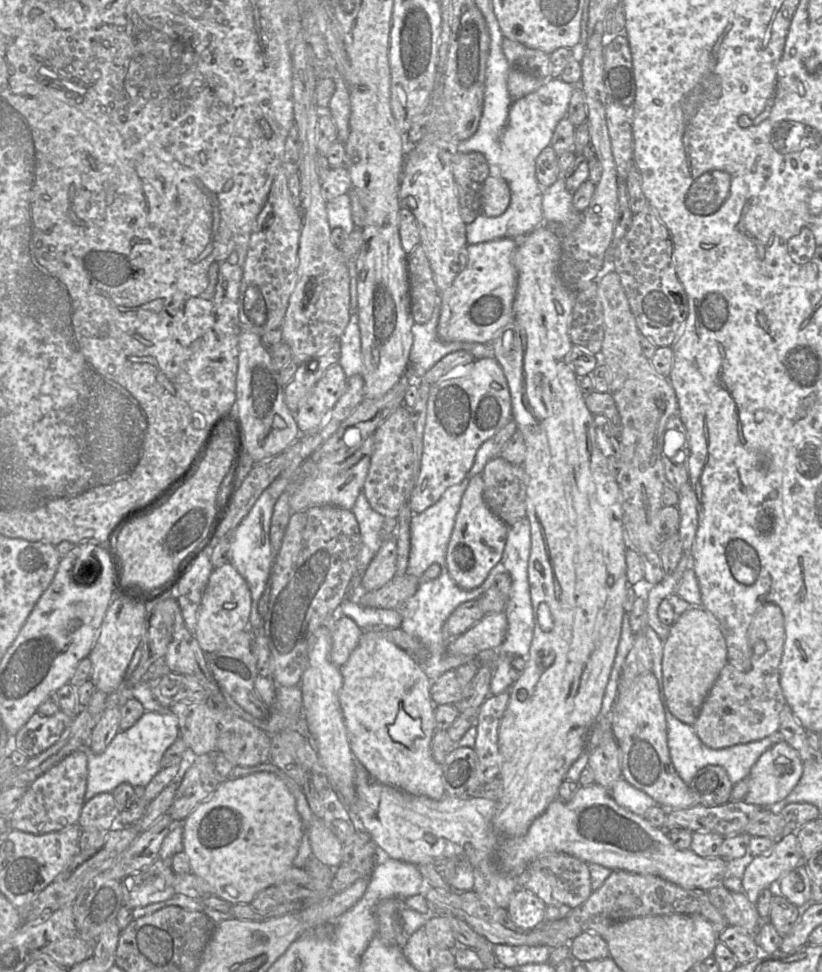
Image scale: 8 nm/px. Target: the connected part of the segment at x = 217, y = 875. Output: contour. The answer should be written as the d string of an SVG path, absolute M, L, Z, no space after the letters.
M268 771L222 782L182 824L183 851L189 857L191 873L209 884L210 895L220 897L232 905L250 904L262 890L275 886L293 866L303 837L303 822L296 809L295 797L282 779Z

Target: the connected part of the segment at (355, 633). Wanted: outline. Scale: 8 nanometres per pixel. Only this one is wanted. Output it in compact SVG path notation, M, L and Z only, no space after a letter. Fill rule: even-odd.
M346 616L335 617L331 623L331 661L338 667L345 664L359 643L363 630Z

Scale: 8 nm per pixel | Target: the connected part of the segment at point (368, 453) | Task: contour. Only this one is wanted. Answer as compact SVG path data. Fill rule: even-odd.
M371 435L354 451L325 455L315 465L315 471L293 489L289 498L291 511L298 512L316 505L333 505L352 510L358 495L363 490L373 451L374 437Z

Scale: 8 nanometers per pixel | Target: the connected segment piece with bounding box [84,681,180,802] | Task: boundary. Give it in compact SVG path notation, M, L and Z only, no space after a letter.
M140 681L132 687L131 697L136 698L145 709L139 720L130 728L120 730L103 753L93 754L88 751L85 802L99 793L111 793L122 783L146 787L162 769L160 762L165 751L180 737L177 716L155 699L151 684Z

